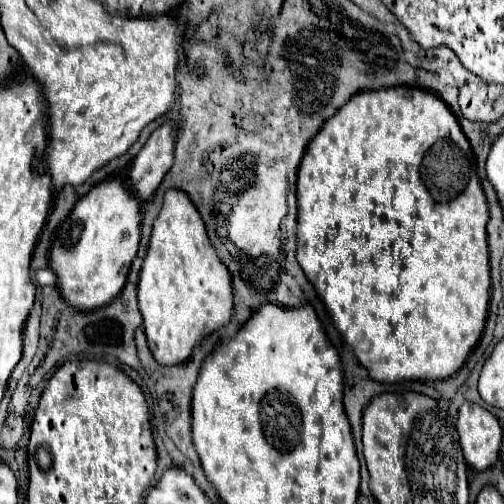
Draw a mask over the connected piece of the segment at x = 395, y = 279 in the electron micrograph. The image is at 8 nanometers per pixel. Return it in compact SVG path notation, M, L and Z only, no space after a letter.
M391 87L357 93L321 127L321 131L309 143L297 173L297 205L297 263L315 287L317 295L323 299L333 325L343 335L345 343L355 351L369 377L379 383L435 381L453 377L467 361L469 353L477 347L487 319L491 291L487 249L489 209L475 173L475 155L471 153L471 145L445 101L419 87Z

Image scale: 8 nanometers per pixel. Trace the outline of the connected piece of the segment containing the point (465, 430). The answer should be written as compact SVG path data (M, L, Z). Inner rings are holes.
M463 403L457 417L457 433L467 465L485 471L495 465L501 449L503 427L493 413L475 403Z

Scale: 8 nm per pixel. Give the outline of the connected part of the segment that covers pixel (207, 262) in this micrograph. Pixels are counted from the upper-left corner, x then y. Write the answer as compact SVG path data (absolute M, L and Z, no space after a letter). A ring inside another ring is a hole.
M169 189L165 193L141 267L137 299L147 343L159 365L185 363L209 333L225 327L231 319L231 275L211 247L199 211L183 191Z

